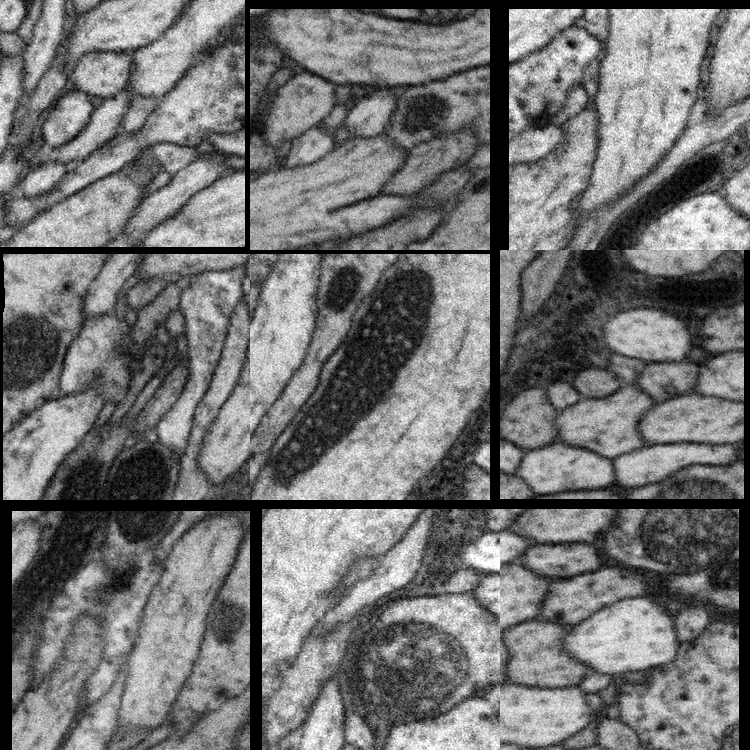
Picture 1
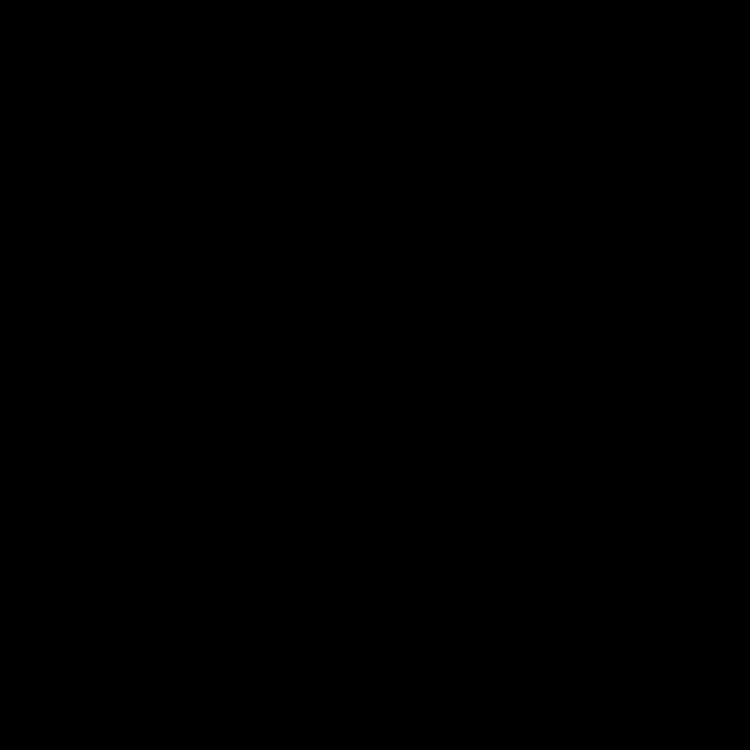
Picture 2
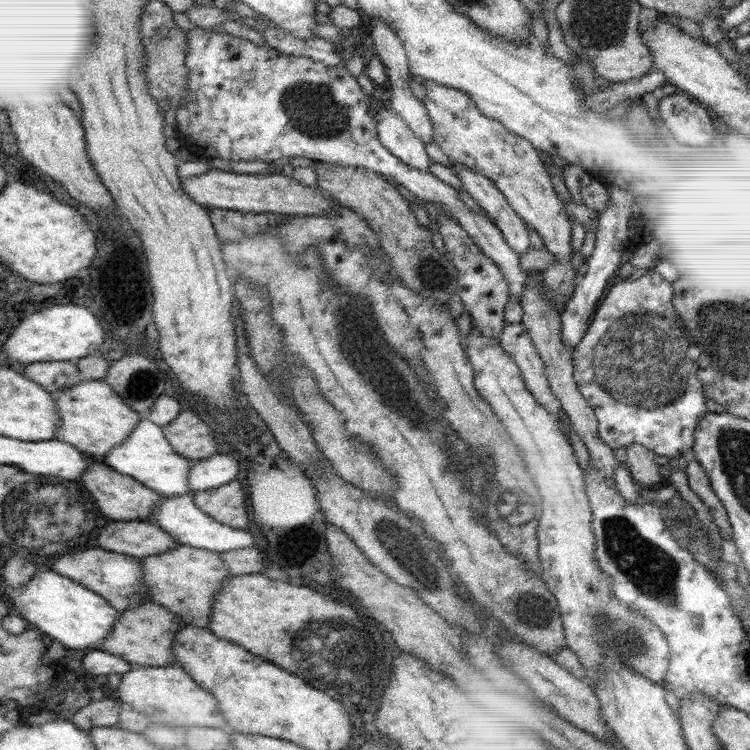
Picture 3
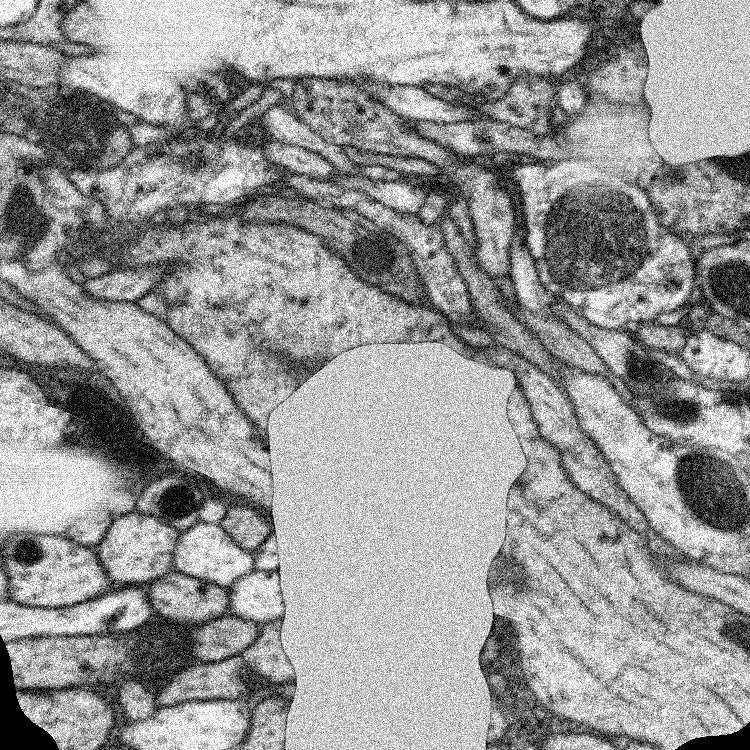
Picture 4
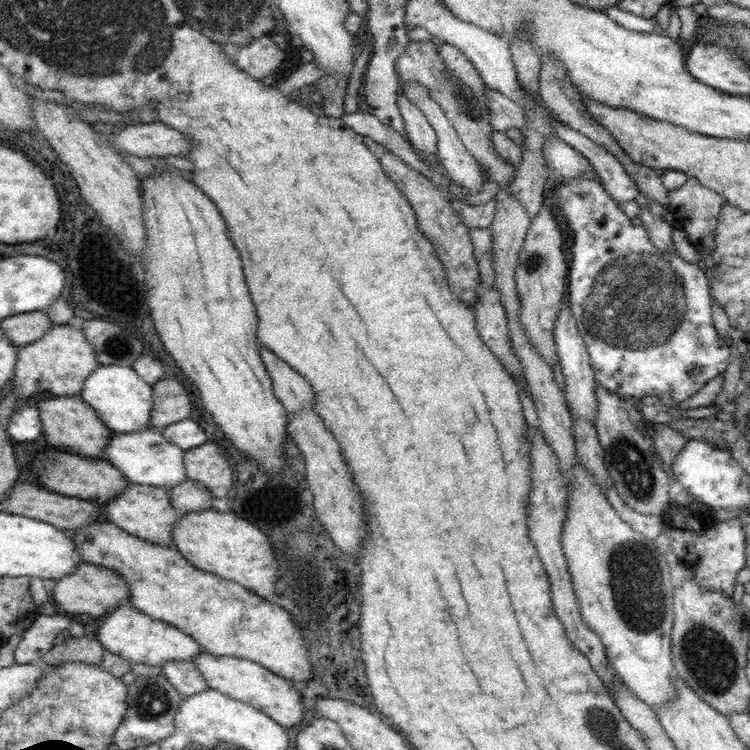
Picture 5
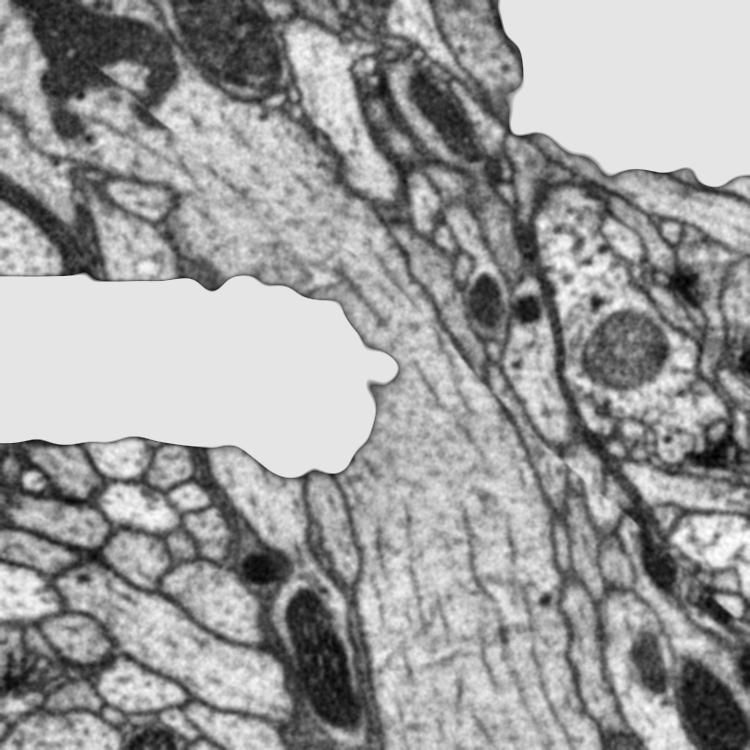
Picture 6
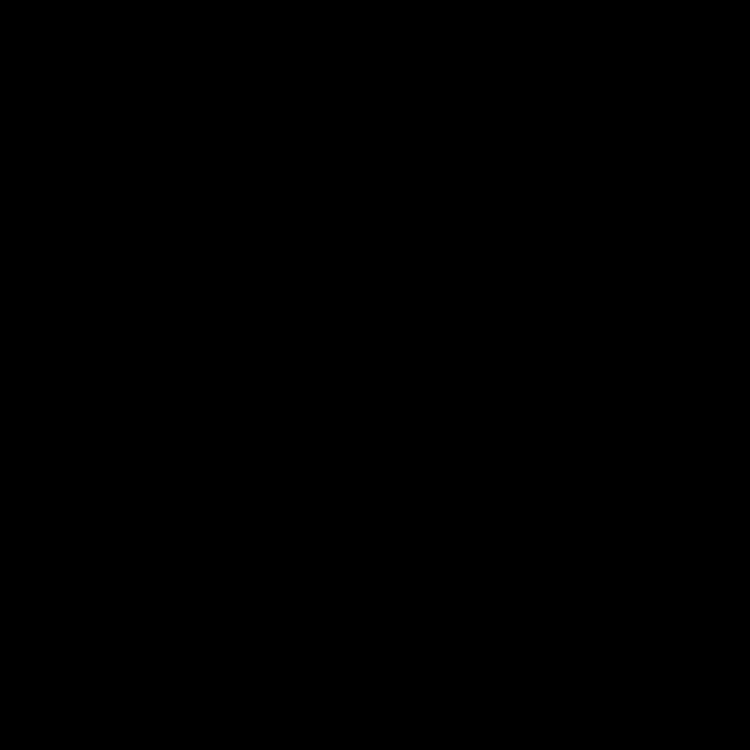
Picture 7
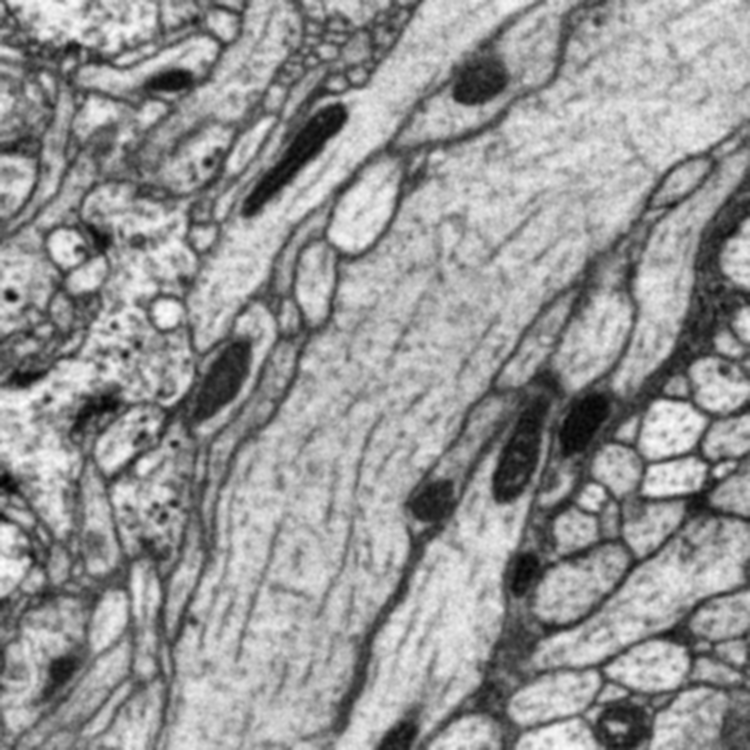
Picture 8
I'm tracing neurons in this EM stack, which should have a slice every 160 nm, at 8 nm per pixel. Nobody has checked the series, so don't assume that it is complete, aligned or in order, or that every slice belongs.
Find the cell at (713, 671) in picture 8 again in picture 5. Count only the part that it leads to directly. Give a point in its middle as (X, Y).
(90, 652)

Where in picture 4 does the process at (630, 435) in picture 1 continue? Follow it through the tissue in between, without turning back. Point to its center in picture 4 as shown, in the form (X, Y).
(139, 547)

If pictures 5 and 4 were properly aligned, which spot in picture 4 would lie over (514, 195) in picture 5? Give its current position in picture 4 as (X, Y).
(437, 193)

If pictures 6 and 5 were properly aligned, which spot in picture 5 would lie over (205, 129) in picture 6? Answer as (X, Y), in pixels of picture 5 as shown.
(207, 89)

